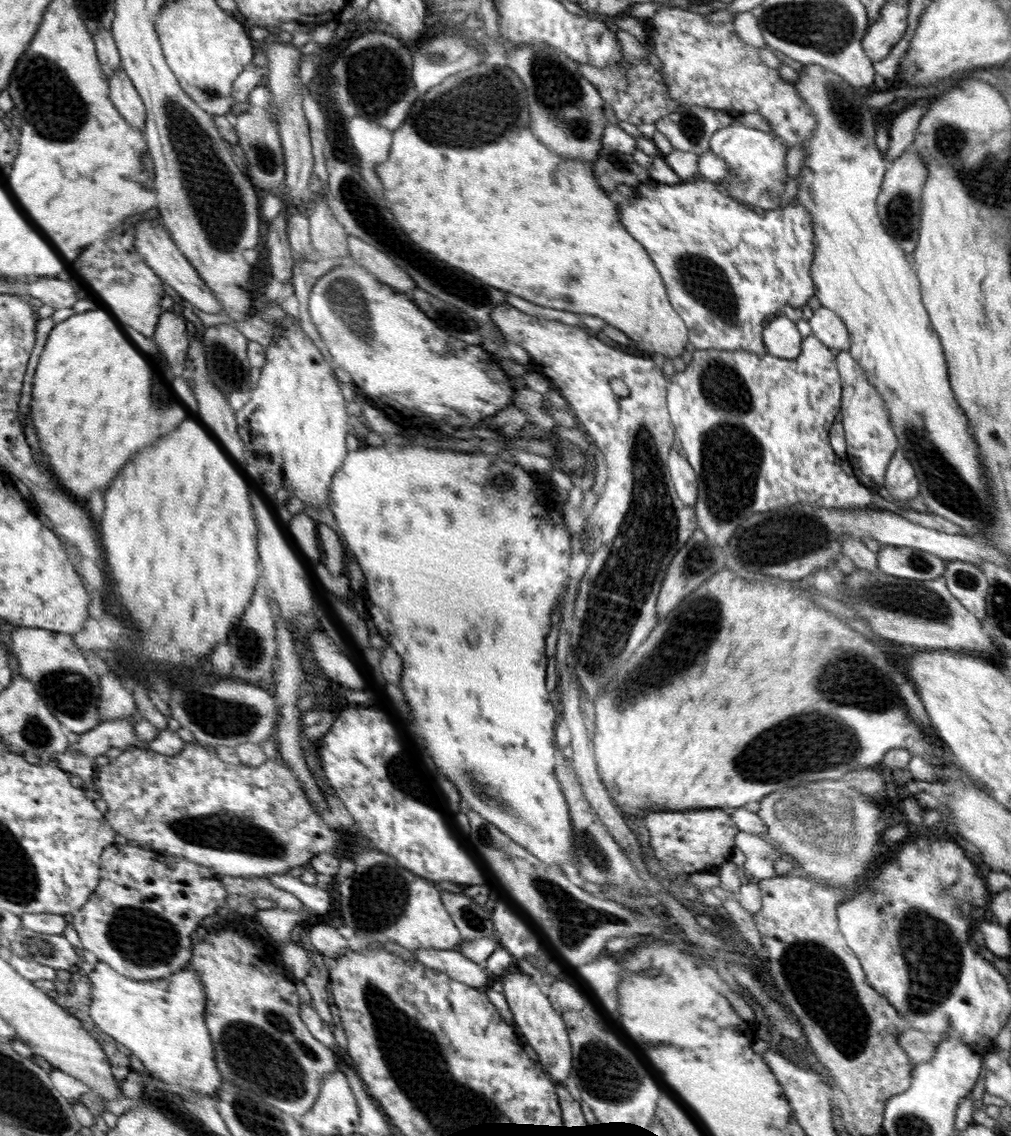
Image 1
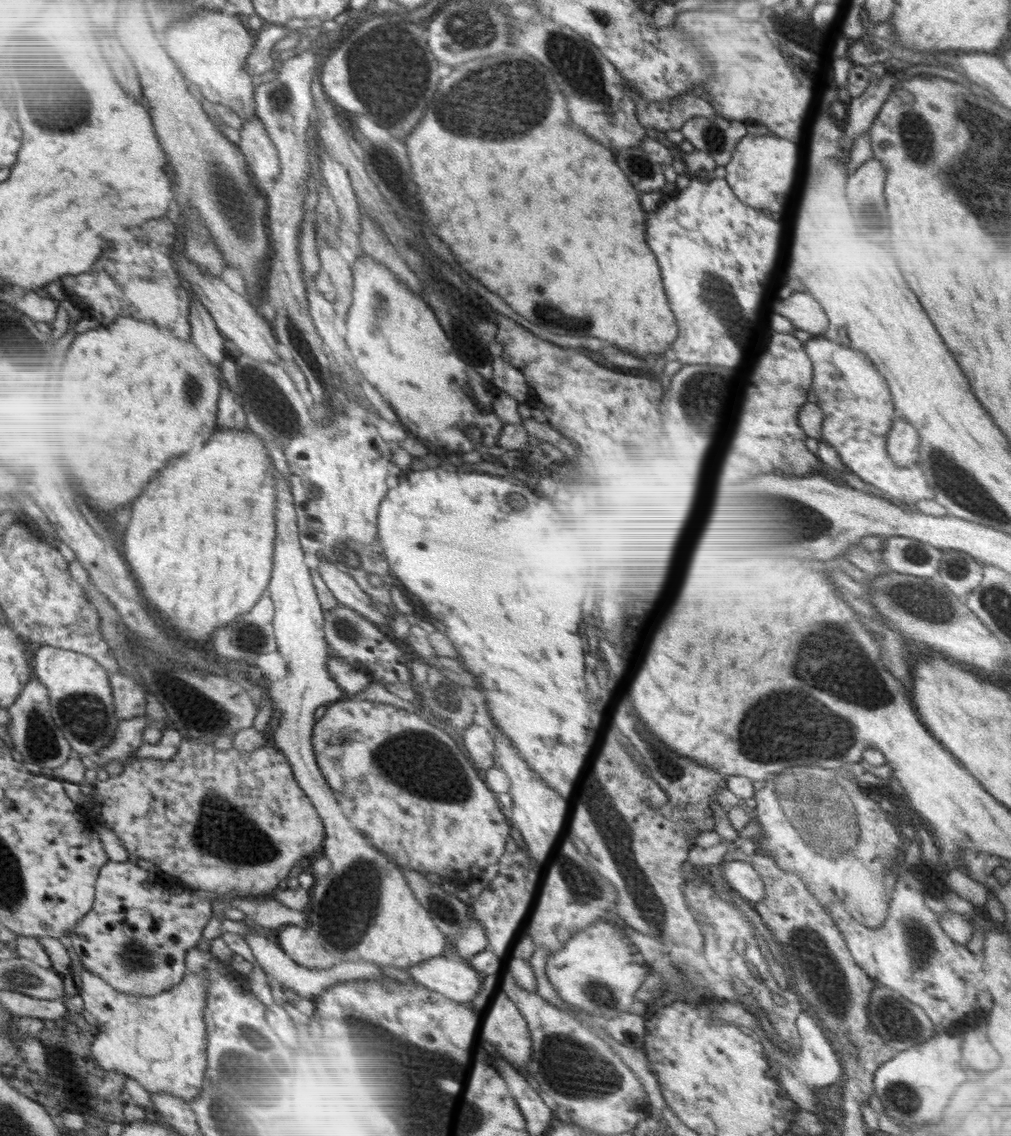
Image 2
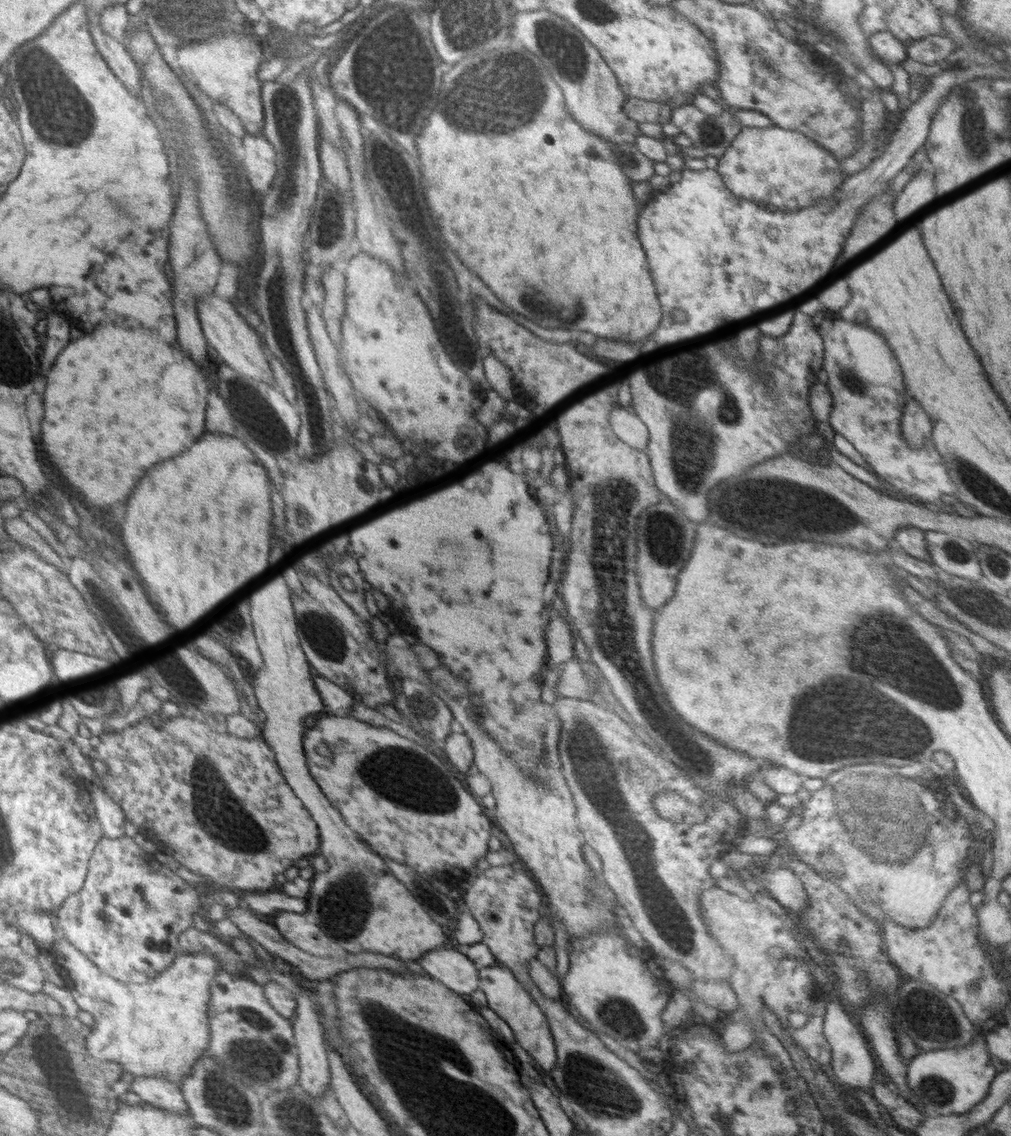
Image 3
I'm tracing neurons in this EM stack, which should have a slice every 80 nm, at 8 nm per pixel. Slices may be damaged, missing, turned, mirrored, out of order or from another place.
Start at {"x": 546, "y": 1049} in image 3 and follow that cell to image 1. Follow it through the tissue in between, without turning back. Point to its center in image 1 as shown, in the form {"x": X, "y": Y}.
{"x": 543, "y": 1030}

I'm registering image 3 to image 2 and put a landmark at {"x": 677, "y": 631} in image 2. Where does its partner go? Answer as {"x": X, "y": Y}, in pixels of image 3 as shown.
{"x": 708, "y": 618}

